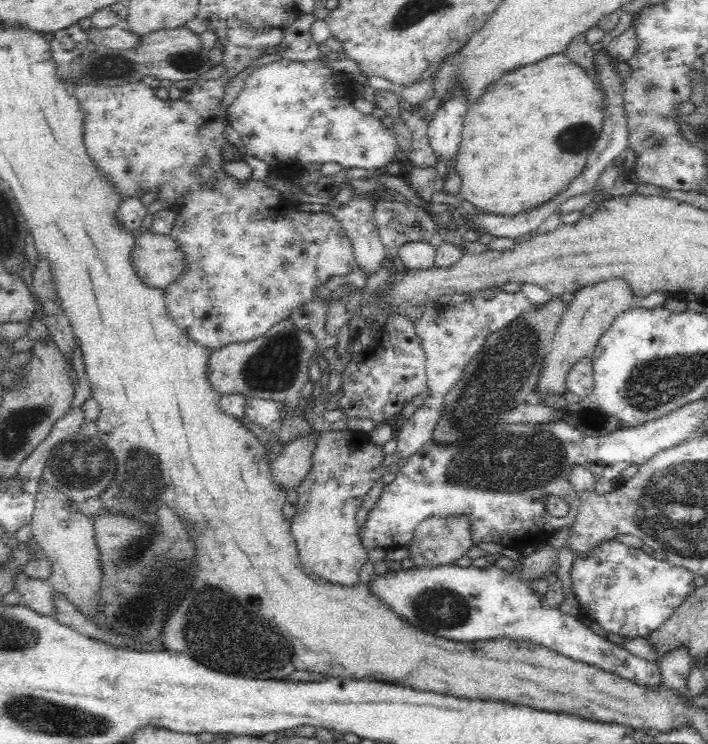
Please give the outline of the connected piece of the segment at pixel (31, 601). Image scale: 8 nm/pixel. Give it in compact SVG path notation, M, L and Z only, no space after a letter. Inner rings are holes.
M23 572L14 576L14 590L22 595L22 604L32 610L53 617L53 587L48 581L27 578Z

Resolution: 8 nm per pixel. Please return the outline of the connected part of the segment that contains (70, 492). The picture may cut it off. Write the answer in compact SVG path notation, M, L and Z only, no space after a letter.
M77 433L55 445L50 450L46 467L41 474L44 482L77 503L99 496L100 492L104 492L104 488L108 488L110 480L116 473L116 460L102 439L99 437L89 438Z

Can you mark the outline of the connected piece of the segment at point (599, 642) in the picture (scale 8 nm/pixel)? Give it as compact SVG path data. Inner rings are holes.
M446 563L437 567L420 568L415 566L411 569L402 568L393 572L388 570L382 576L375 574L369 582L369 589L378 600L382 601L382 604L398 614L402 620L434 636L465 643L504 637L514 640L530 639L561 655L590 664L605 672L623 676L626 680L636 682L640 686L658 688L658 684L663 684L656 660L648 662L624 649L622 644L617 645L594 633L590 627L584 624L581 616L565 614L560 609L545 605L544 600L540 600L540 595L530 588L530 584L518 579L514 573L510 574L508 571L498 568L495 563L488 568L476 568L473 564L460 567L454 563Z

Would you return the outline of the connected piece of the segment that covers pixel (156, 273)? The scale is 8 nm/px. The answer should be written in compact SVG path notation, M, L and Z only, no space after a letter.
M143 231L135 238L131 263L136 276L152 288L164 288L183 271L183 254L170 235Z

